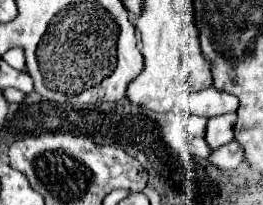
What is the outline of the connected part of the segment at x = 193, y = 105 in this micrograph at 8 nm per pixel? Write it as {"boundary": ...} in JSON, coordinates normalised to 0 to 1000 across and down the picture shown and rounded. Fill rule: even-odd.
{"boundary":[[[817,424],[772,434],[757,454],[726,454],[711,483],[703,541],[726,561],[764,561],[764,571],[817,571],[817,561],[856,561],[856,551],[894,551],[909,522],[894,463],[863,463],[848,444],[825,444]]]}

